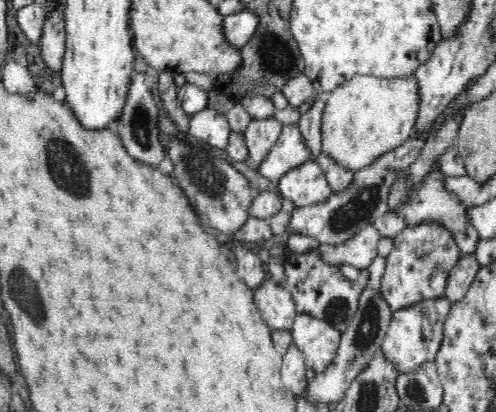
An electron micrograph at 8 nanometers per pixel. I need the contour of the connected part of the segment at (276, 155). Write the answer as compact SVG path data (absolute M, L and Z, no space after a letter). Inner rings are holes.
M299 124L284 125L277 143L270 149L267 158L258 165L257 171L277 185L279 178L289 169L309 161L311 152L301 136Z

